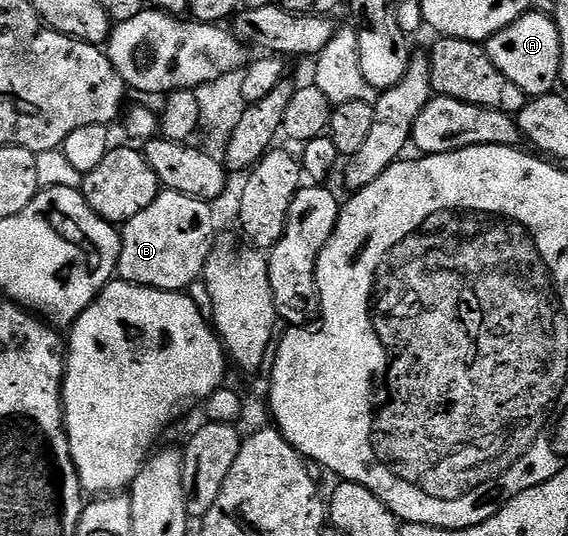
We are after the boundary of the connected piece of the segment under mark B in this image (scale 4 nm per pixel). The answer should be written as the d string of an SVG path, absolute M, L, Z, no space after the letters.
M159 191L152 206L140 210L136 218L121 225L122 249L117 275L129 284L155 288L165 292L180 292L199 283L208 254L214 248L214 212L209 203L188 194Z

